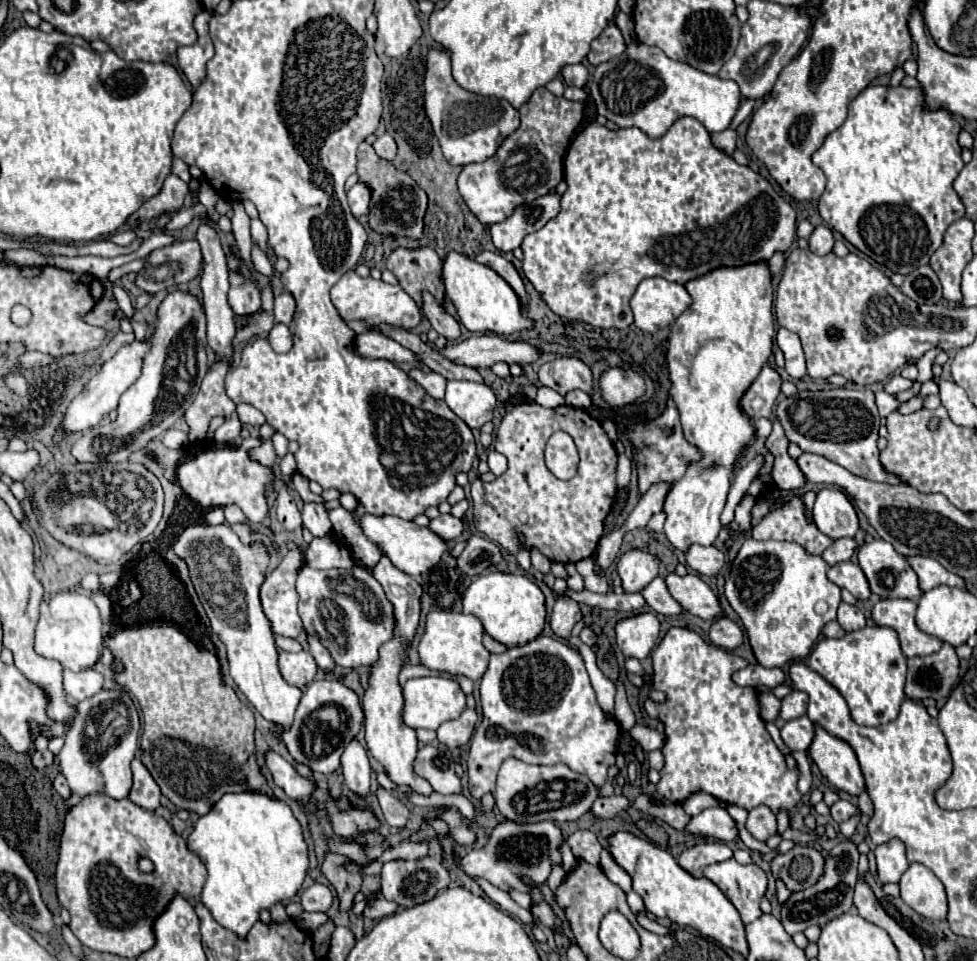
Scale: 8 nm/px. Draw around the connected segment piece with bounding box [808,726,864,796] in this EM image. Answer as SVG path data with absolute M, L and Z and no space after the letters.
M814 726L814 738L808 752L820 772L838 790L844 790L850 796L864 792L864 776L860 772L858 758L848 742L828 734L822 726Z

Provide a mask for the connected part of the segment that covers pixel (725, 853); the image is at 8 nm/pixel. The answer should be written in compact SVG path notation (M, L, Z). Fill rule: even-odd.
M706 842L706 844L696 844L692 848L686 848L680 854L678 864L686 872L690 872L694 878L700 878L706 866L728 860L728 858L732 858L732 850L724 842Z

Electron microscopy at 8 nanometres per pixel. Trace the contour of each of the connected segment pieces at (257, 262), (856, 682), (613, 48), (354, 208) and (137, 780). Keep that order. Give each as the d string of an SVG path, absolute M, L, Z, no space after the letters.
M258 244L252 246L252 264L254 264L254 268L256 268L260 274L266 274L268 278L270 278L272 272L274 272L268 256L262 252L262 248L260 248Z
M866 626L856 632L848 632L844 638L824 638L820 640L808 656L808 666L828 680L846 700L850 716L862 726L880 726L898 718L900 704L904 702L904 682L906 682L906 656L900 650L898 634L886 626Z
M610 22L604 28L604 32L592 42L592 50L588 54L588 62L592 66L598 66L602 62L608 62L608 60L620 56L624 50L626 50L626 44L624 44L622 32L618 30L618 26L614 22Z
M358 182L352 190L348 190L348 204L350 204L350 212L354 218L366 214L366 208L370 204L370 188L366 188L366 184Z
M140 758L132 760L132 774L134 774L134 786L128 798L134 804L142 806L144 810L156 810L160 806L160 788Z

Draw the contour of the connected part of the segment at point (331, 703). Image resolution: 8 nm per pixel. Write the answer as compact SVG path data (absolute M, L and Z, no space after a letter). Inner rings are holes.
M312 680L294 716L294 726L284 732L274 726L286 744L290 756L296 762L306 764L316 774L332 774L340 766L340 756L344 748L356 738L364 724L364 712L360 698L354 690L346 688L340 680Z

